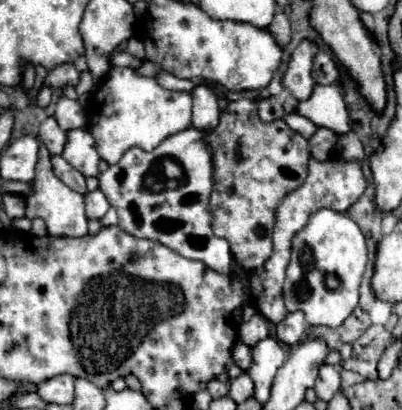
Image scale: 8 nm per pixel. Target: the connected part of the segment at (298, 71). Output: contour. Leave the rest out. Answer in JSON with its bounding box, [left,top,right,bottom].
[282,39,318,101]

